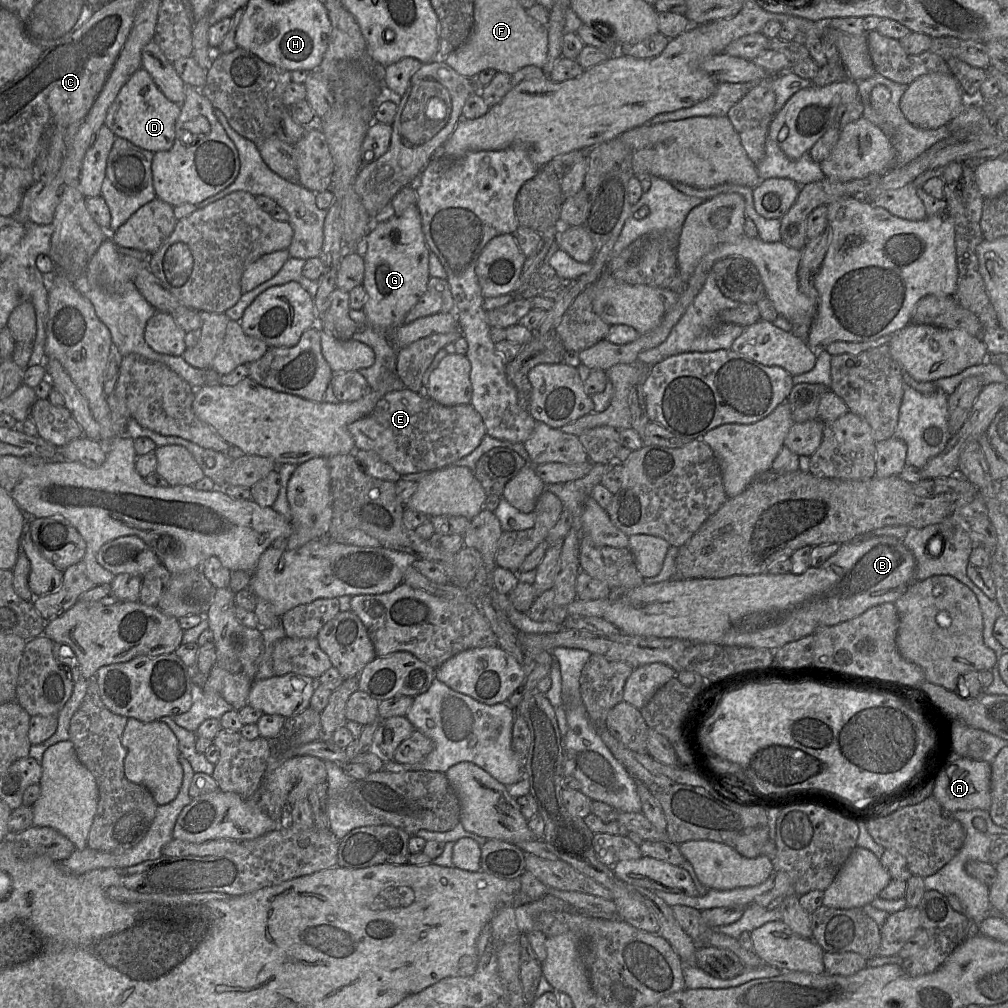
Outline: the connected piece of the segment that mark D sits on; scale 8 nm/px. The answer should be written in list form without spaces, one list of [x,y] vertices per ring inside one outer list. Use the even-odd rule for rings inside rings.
[[[144,68],[138,69],[124,84],[109,107],[104,125],[116,137],[127,139],[134,145],[152,152],[170,150],[175,139],[175,123],[181,107],[168,100]]]

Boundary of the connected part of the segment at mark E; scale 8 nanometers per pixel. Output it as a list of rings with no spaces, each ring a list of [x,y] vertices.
[[[407,388],[391,391],[368,416],[348,426],[357,450],[377,453],[400,475],[430,472],[469,455],[487,434],[479,412],[469,403],[444,406]]]

